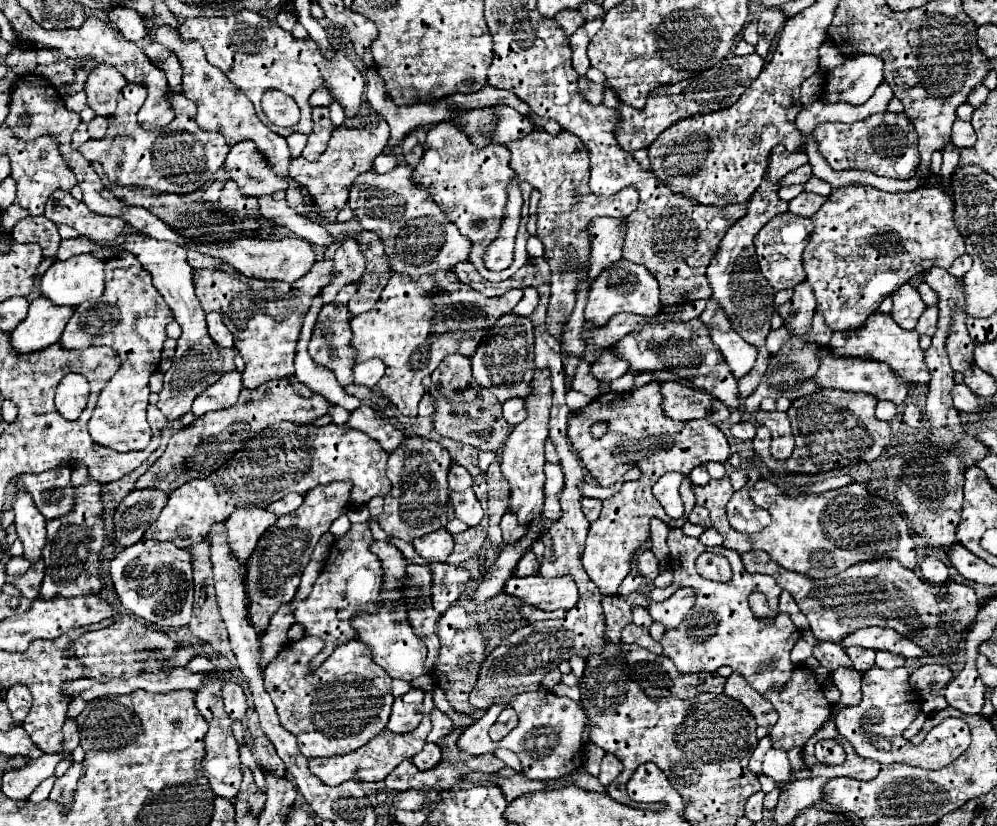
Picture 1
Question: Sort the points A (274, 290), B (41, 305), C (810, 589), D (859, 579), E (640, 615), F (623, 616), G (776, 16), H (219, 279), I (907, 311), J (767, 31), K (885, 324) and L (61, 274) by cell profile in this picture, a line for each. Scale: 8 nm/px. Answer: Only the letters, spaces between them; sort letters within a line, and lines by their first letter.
A H
B
C D
E
F
G J
I
K
L

